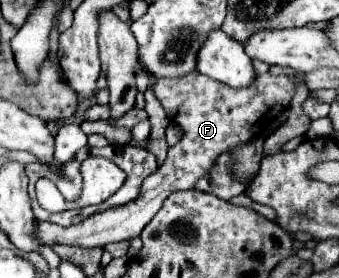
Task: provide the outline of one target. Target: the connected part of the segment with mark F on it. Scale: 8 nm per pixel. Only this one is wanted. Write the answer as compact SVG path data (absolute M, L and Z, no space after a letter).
M192 72L184 74L180 78L160 78L152 84L156 98L160 100L162 108L170 116L174 124L180 126L182 138L178 144L168 148L168 156L162 166L154 174L150 174L144 180L144 188L140 196L124 206L116 206L112 210L96 212L88 220L78 222L76 226L56 226L48 222L36 222L36 240L42 244L54 246L54 244L66 244L66 246L80 246L80 248L94 248L94 246L106 246L110 242L130 240L132 236L138 236L148 220L154 218L154 214L160 210L164 198L172 190L188 190L192 188L208 170L212 168L212 162L228 150L234 150L236 146L252 140L258 136L270 118L276 118L282 114L296 92L296 86L304 84L304 74L296 72L296 80L280 74L262 74L252 82L252 86L232 90L230 86L224 86L220 82L214 82L212 78Z

